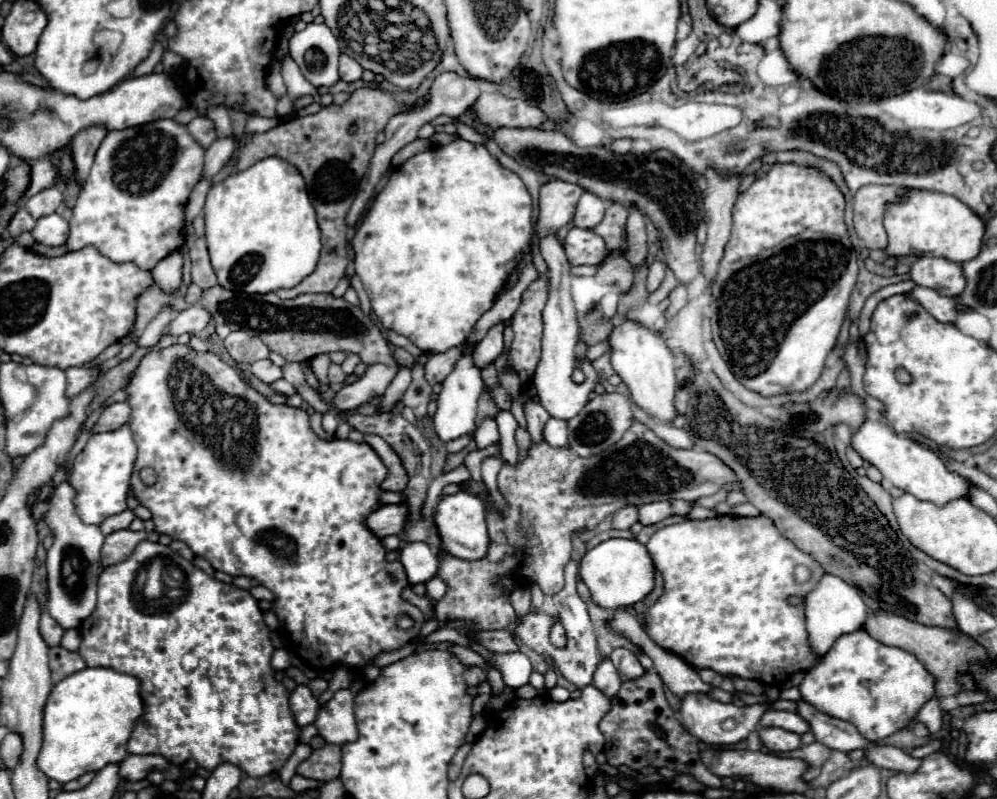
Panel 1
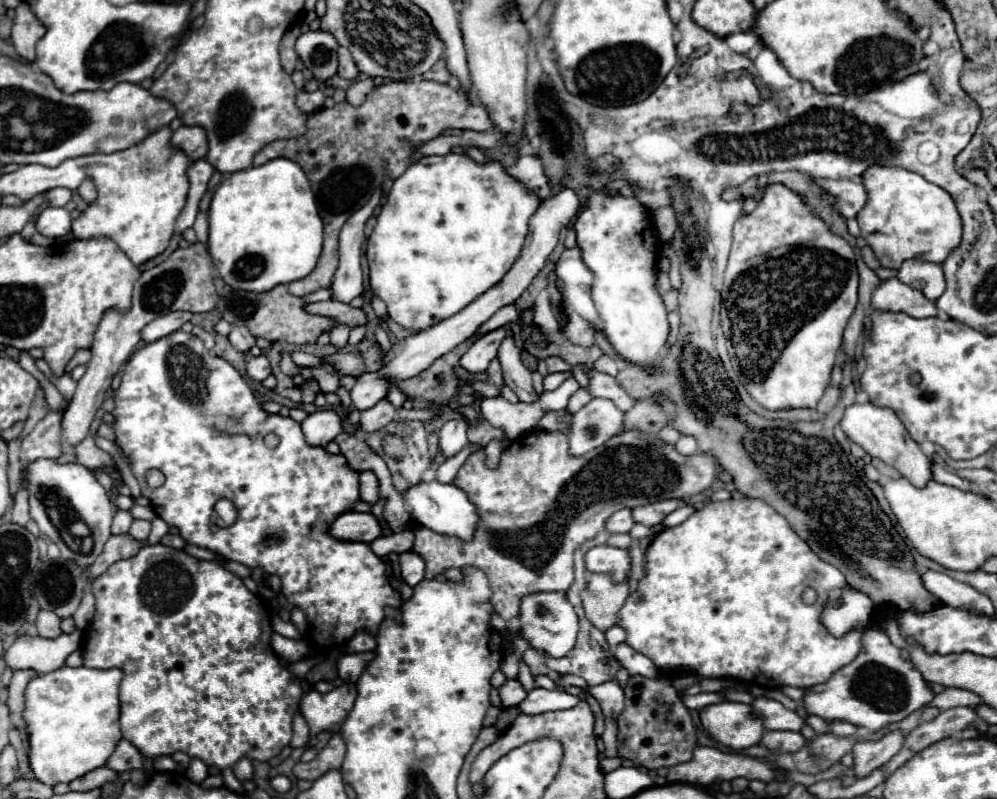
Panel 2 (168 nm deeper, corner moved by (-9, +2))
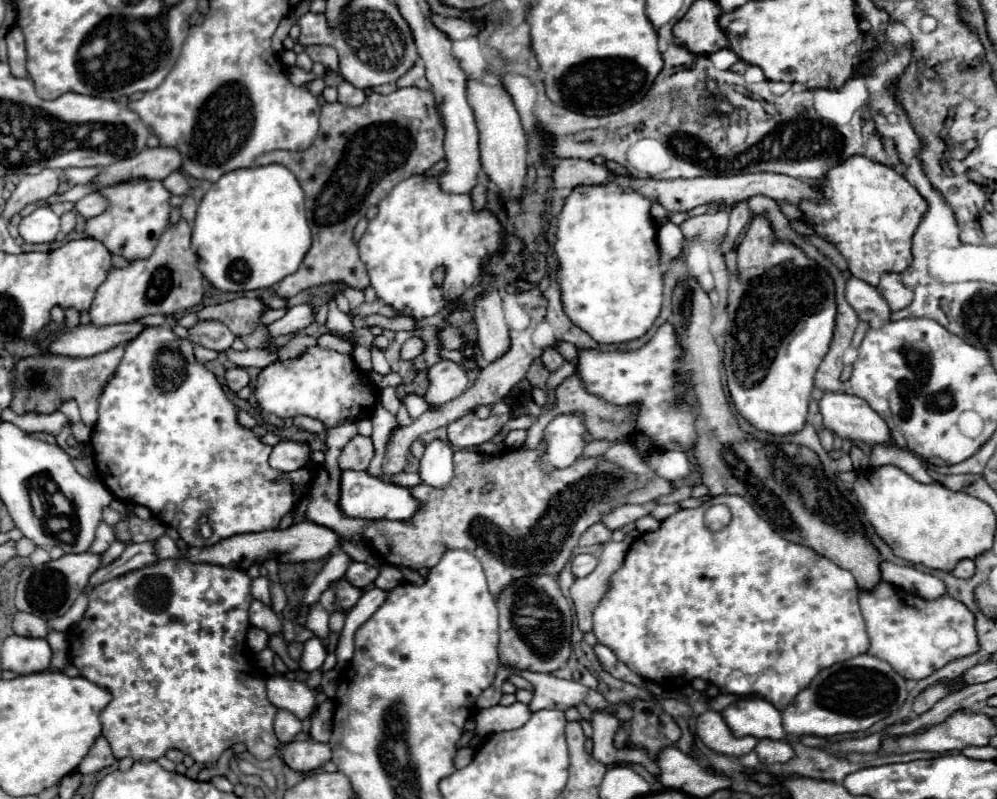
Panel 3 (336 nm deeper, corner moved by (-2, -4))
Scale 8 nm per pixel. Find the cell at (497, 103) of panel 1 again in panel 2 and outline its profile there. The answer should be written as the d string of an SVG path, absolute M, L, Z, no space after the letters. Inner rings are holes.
M432 80L388 82L376 86L358 108L342 102L330 110L324 108L314 112L304 136L270 142L254 156L256 166L274 158L288 158L300 164L312 184L318 212L324 222L324 246L318 264L306 278L288 284L292 294L304 296L330 286L338 262L338 234L342 224L370 200L370 190L380 188L390 176L398 178L410 166L416 148L438 138L444 130L492 130L492 122L480 102L470 102L448 84Z

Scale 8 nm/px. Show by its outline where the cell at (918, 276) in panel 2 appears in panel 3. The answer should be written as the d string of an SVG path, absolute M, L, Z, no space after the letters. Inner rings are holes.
M885 272L877 288L889 302L891 310L903 310L913 302L913 288L903 284L897 272Z

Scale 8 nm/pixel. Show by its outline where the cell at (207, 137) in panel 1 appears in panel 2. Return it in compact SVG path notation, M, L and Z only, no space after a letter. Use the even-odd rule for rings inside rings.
M180 126L172 136L172 146L182 150L190 160L200 160L208 152L204 130L198 126Z

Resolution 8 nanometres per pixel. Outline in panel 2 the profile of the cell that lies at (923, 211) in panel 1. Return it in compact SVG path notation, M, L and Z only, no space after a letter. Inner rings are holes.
M876 164L864 170L862 184L868 200L856 214L856 222L860 226L860 236L872 248L882 268L898 270L900 262L908 258L940 264L950 250L960 244L960 214L956 214L952 196L940 190L940 186L930 184L916 172Z

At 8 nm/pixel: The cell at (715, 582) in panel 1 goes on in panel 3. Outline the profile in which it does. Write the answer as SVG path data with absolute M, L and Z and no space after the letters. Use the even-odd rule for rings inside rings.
M719 496L699 508L679 510L677 514L663 520L663 524L657 532L645 532L631 544L623 566L613 574L611 590L605 594L605 598L595 608L593 632L599 638L599 642L609 646L617 654L617 658L621 662L625 662L633 672L637 672L641 678L645 678L649 682L659 684L661 688L679 690L679 688L687 686L687 682L691 682L693 678L703 678L703 680L719 686L721 692L739 694L739 696L745 696L745 694L761 696L761 698L769 700L777 710L783 710L793 702L793 698L801 690L805 690L811 684L811 680L813 680L813 676L817 676L817 672L869 650L869 638L865 632L865 622L863 622L863 616L859 610L857 596L859 596L859 588L857 588L851 572L835 566L833 562L829 562L827 558L819 556L819 554L815 554L811 548L783 540L753 510L753 506L743 496ZM711 504L727 504L731 508L731 514L733 514L731 524L721 532L711 532L703 524L703 514Z

